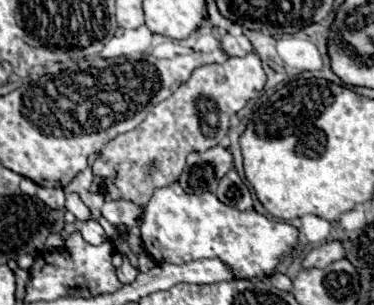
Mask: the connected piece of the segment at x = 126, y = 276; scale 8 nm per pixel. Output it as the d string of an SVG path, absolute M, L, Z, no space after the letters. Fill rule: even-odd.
M123 261L123 265L117 269L117 277L121 283L133 283L135 277L137 277L137 269L129 263L129 261Z

